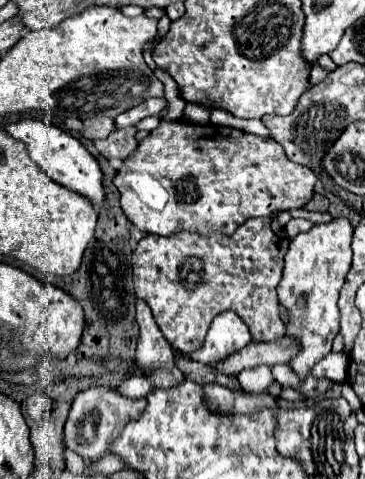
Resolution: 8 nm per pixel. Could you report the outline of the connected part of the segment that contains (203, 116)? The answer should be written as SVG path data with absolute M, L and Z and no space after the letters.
M188 102L184 112L182 112L182 118L194 122L194 124L208 124L210 122L210 110L206 106L200 106L200 104L194 104L194 102Z

